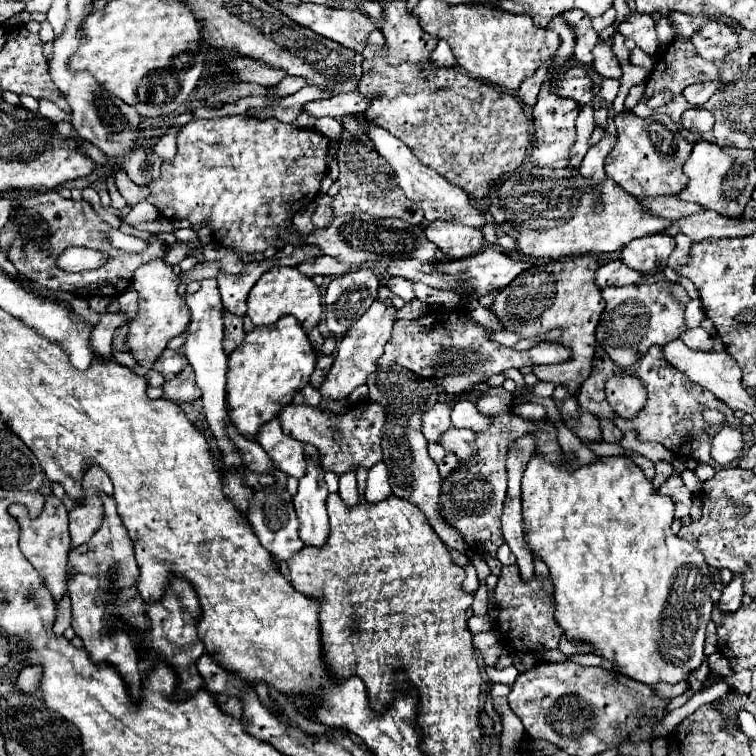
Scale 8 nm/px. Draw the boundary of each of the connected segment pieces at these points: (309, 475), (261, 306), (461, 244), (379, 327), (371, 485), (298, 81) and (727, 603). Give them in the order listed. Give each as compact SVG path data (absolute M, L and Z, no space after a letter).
M307 459L307 473L299 479L299 489L293 497L293 505L299 515L301 541L313 547L323 547L329 537L329 517L325 509L329 491L323 481L323 473L325 471L317 461Z
M275 267L275 269L267 271L259 279L259 283L255 283L255 287L251 289L247 305L249 305L247 315L251 317L251 321L257 327L259 325L273 325L283 315L293 315L305 331L311 331L313 327L319 325L321 313L323 313L319 287L313 283L313 279L301 275L295 267Z
M433 221L427 225L425 235L441 249L443 255L451 259L477 255L483 247L481 229L471 229L455 221Z
M375 301L367 313L353 323L351 331L341 339L339 347L337 347L337 357L335 363L329 371L329 377L325 379L325 383L321 385L321 395L323 399L339 399L339 397L347 397L355 387L365 385L367 377L377 369L377 359L383 355L383 347L385 343L391 339L391 329L395 323L395 307L387 307L385 301Z
M377 463L375 467L369 469L365 499L367 503L379 503L381 499L389 499L389 497L391 497L391 485L387 481L387 467L385 463Z
M283 77L281 83L271 87L271 91L267 95L269 97L287 97L287 95L293 95L295 91L299 91L303 85L305 85L303 77Z
M733 577L729 585L721 591L721 599L715 603L719 611L737 611L741 607L741 597L743 597L743 577Z

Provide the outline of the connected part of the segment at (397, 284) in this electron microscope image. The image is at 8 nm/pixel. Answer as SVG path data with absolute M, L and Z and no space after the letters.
M391 277L387 281L387 287L397 295L401 297L405 303L413 301L415 299L415 293L413 293L413 283L407 281L407 279L401 279L401 277Z

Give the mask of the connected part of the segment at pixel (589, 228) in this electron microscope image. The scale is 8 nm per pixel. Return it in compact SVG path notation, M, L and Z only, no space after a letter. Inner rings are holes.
M529 169L527 173L513 173L507 177L499 187L499 199L505 209L509 209L509 223L515 225L517 237L517 251L527 257L569 257L569 255L591 255L591 253L613 253L623 249L627 243L639 237L663 233L671 227L671 219L663 219L657 215L647 215L643 207L639 207L633 195L627 195L613 179L599 183L595 189L601 195L603 209L599 211L593 205L593 187L581 175L563 177L553 173L553 177L545 173L535 173ZM531 201L531 217L529 217L529 203Z

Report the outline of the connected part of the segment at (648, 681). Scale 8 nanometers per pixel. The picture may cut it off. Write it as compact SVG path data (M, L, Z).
M531 457L531 463L523 475L523 531L527 545L531 547L531 553L539 557L547 567L551 581L555 585L555 619L563 627L563 633L567 635L569 641L575 645L589 645L595 655L611 661L617 665L621 675L627 675L635 681L641 681L645 685L657 685L657 683L679 683L687 681L687 677L699 669L701 661L706 656L703 655L703 645L705 645L705 627L711 619L711 579L709 579L709 569L707 563L703 561L701 551L697 551L691 543L685 539L679 539L677 535L671 533L671 523L673 523L673 501L665 495L653 493L653 485L645 475L641 473L639 467L633 465L629 457L609 457L601 459L593 465L583 465L575 469L573 473L567 471L569 459L563 465L547 463L545 457Z

